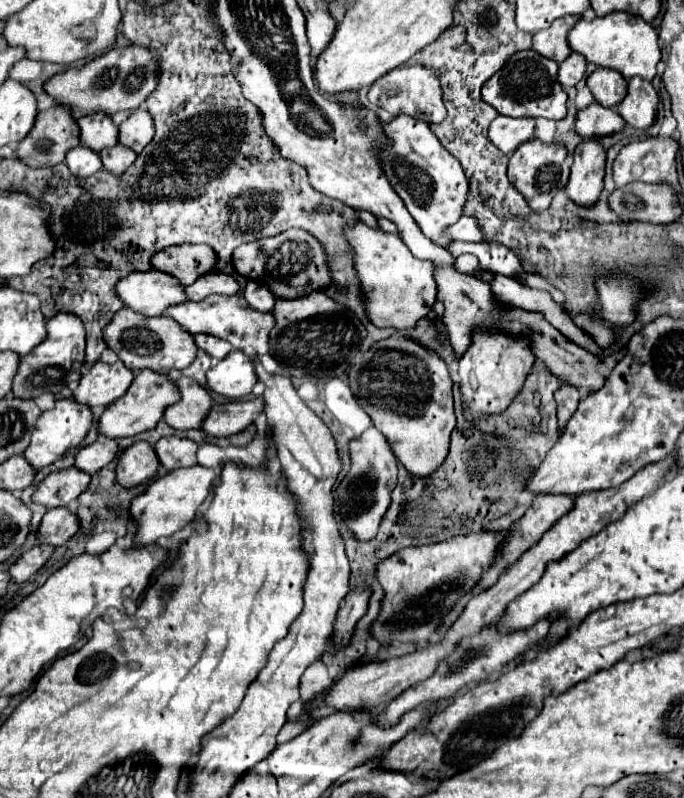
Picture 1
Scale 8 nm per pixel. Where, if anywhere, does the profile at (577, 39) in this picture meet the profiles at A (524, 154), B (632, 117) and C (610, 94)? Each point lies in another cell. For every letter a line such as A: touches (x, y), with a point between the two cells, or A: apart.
A: apart
B: touches (639, 77)
C: touches (613, 69)

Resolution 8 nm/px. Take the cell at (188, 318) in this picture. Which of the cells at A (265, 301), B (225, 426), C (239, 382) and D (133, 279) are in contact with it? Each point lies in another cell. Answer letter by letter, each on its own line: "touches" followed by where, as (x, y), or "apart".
A: touches (251, 306)
B: apart
C: touches (244, 352)
D: touches (173, 304)

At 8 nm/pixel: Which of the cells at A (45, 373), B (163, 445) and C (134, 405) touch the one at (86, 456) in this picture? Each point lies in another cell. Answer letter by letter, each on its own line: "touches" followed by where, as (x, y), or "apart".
A: apart
B: apart
C: touches (108, 437)

